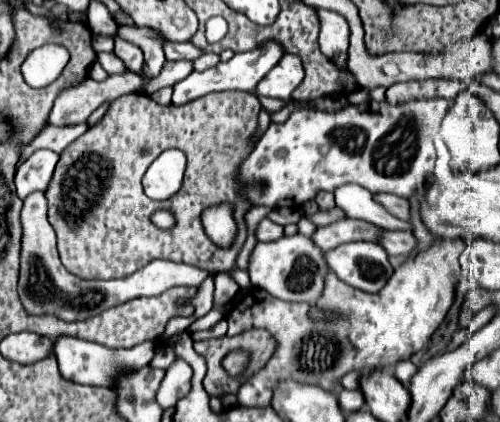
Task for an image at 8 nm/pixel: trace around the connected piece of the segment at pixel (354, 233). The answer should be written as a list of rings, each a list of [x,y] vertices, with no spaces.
[[[344,218],[342,222],[334,222],[330,226],[318,228],[316,234],[312,236],[312,240],[326,252],[326,250],[332,250],[344,242],[356,242],[356,240],[368,240],[368,242],[378,244],[382,234],[384,234],[384,228],[380,228],[372,222]]]

